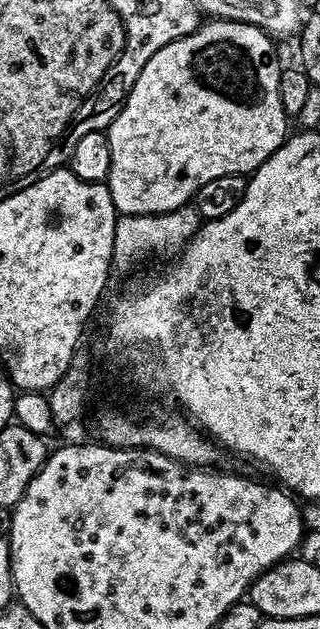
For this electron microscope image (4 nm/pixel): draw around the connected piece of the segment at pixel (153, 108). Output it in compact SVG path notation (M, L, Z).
M213 19L202 24L193 33L181 37L163 46L139 71L131 91L125 96L125 104L121 106L119 115L109 124L109 146L111 147L111 171L109 172L108 187L113 205L118 214L127 216L151 216L153 214L169 213L181 206L188 206L196 198L199 187L211 179L219 179L219 175L252 174L268 157L283 144L287 136L285 128L291 125L290 118L283 111L283 98L279 95L279 79L283 62L277 58L277 49L273 46L274 38L257 25L246 21L227 21Z

